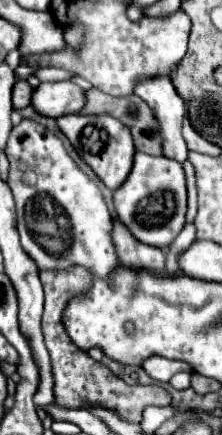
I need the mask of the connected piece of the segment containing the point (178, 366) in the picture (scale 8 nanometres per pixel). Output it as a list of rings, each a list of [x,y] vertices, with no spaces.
[[[152,355],[142,363],[142,369],[156,381],[168,381],[174,373],[178,371],[188,371],[192,373],[192,367],[184,361],[174,361],[174,359],[166,359],[166,357],[158,357]]]

